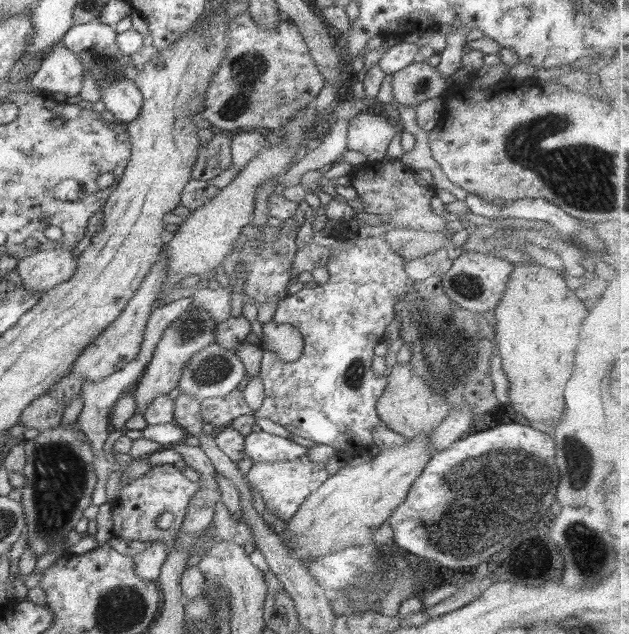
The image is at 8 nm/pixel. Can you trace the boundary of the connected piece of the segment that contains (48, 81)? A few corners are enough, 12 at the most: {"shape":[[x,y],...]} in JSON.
{"shape":[[57,43],[26,82],[69,97],[81,91],[79,58]]}

